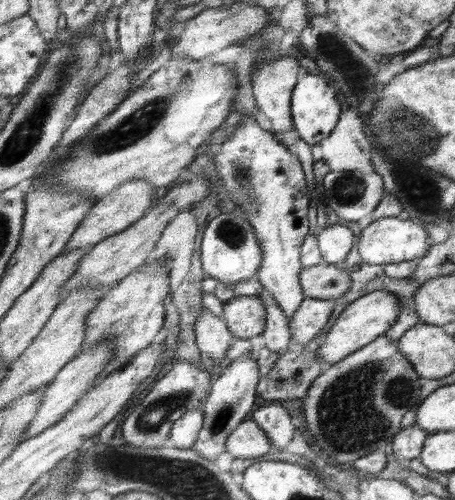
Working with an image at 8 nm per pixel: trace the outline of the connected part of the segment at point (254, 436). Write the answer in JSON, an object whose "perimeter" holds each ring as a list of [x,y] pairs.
{"perimeter":[[[243,420],[227,438],[230,459],[253,459],[265,455],[272,443],[255,420]]]}

